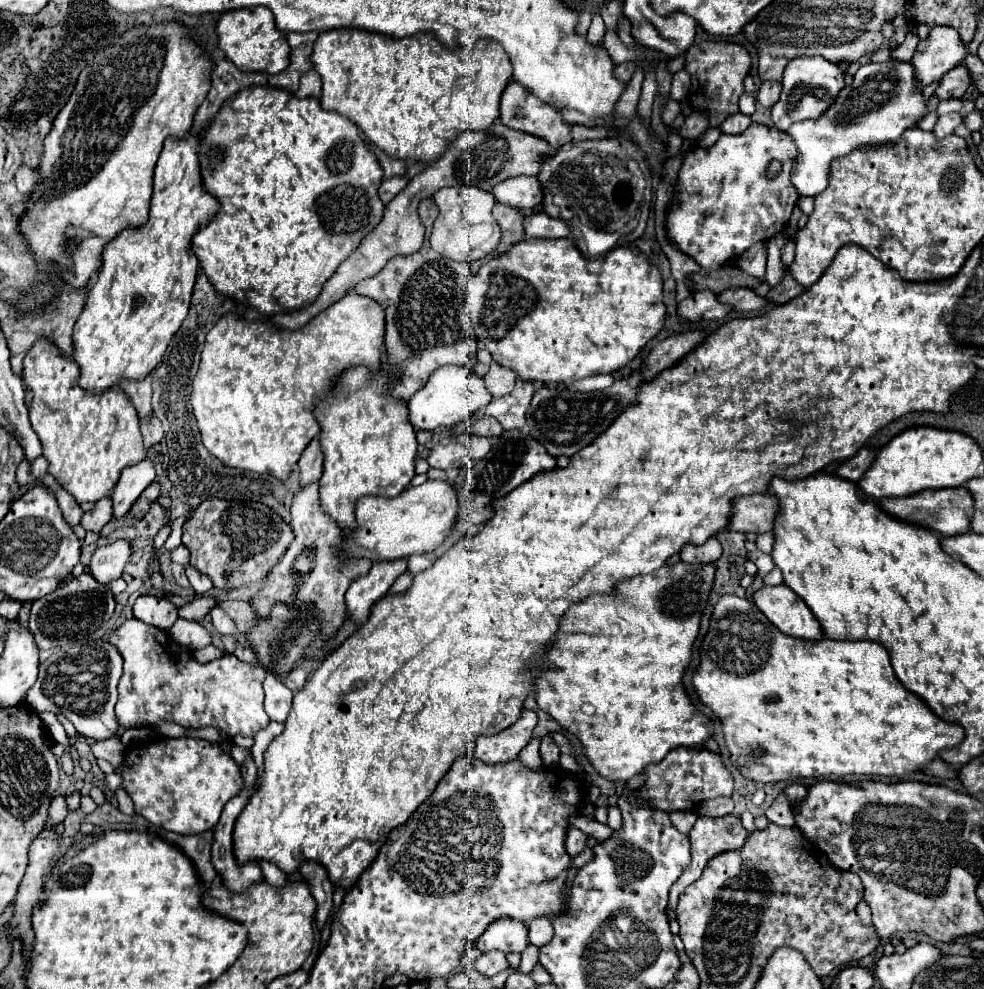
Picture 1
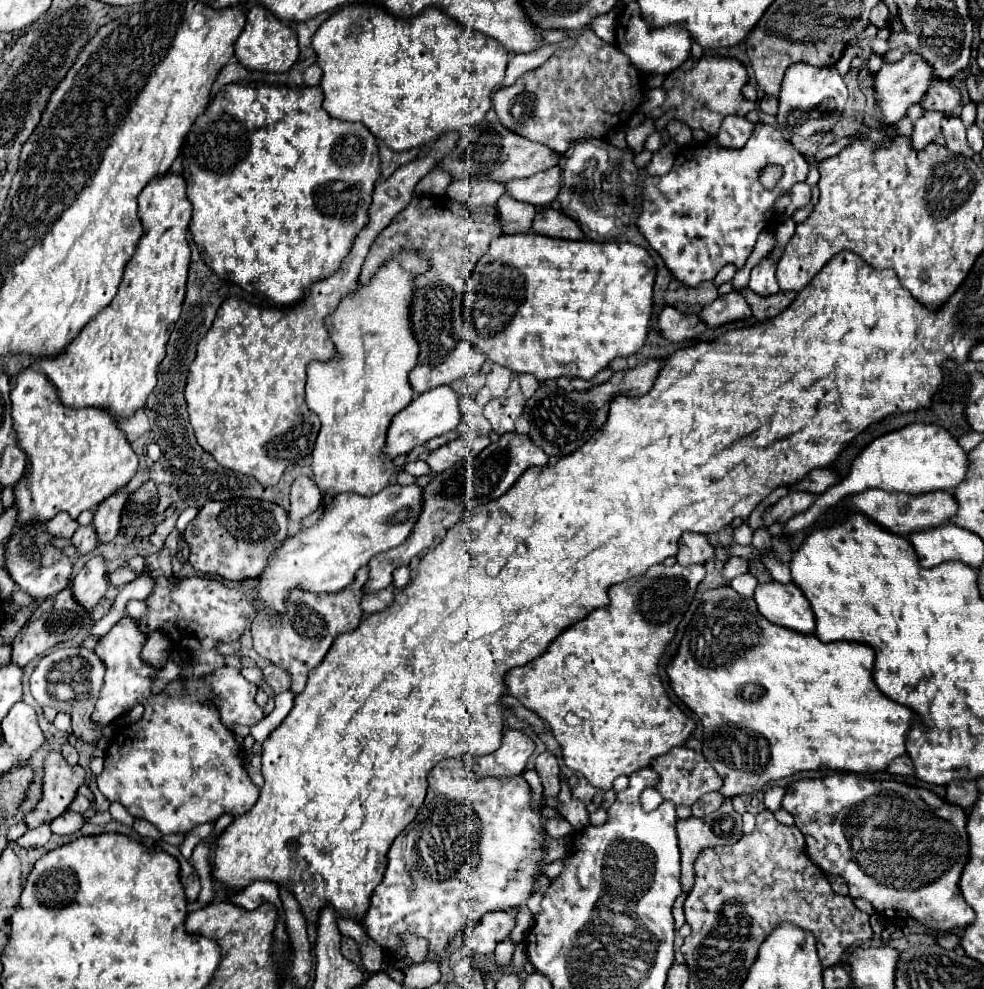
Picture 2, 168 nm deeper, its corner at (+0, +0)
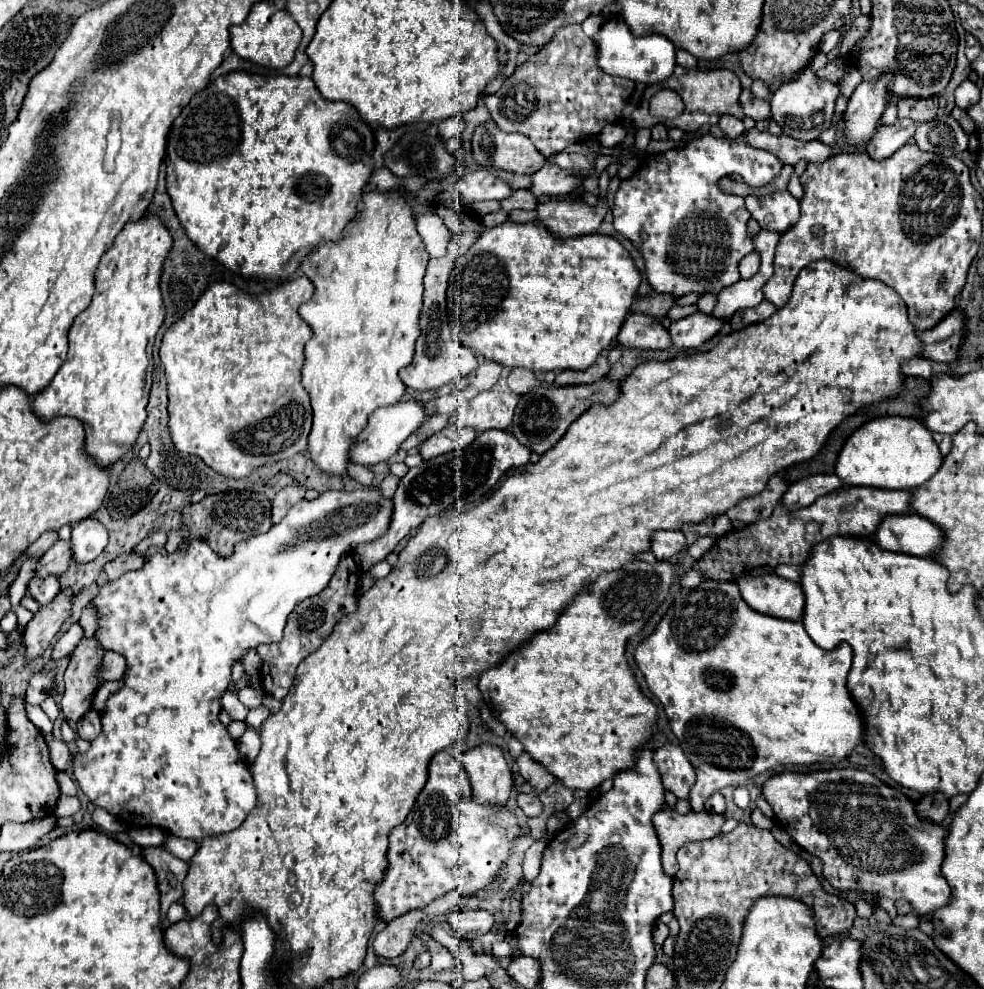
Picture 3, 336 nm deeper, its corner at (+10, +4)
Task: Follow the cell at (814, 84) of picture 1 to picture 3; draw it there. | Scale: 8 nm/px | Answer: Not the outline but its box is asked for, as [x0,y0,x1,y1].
[771,69,839,141]

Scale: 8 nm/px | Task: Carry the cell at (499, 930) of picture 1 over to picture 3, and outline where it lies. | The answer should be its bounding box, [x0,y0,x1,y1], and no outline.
[445,909,493,939]

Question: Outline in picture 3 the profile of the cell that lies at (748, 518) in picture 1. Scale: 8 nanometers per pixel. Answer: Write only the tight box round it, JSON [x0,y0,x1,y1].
[783,475,843,509]

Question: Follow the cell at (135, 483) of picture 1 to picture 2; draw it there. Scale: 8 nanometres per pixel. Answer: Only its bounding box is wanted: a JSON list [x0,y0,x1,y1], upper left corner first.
[93,487,131,543]

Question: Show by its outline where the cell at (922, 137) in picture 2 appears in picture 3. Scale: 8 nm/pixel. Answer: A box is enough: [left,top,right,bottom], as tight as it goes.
[867,119,917,161]

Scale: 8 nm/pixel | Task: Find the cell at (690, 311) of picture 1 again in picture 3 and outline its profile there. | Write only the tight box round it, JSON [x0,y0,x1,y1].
[615,315,671,349]

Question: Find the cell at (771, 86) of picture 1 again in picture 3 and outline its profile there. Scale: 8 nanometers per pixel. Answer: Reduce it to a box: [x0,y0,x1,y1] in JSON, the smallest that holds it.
[741,91,771,121]

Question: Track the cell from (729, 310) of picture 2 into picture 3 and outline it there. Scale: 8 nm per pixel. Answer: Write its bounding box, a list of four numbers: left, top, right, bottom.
[669,313,723,349]

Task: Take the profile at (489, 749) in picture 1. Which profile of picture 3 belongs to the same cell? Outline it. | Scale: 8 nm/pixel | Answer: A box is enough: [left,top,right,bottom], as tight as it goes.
[459,745,513,807]

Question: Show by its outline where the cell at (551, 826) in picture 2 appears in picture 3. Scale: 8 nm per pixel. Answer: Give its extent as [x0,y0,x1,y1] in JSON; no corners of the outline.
[517,793,541,817]

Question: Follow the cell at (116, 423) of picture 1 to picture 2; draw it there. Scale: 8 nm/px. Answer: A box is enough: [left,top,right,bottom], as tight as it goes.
[11,367,139,523]

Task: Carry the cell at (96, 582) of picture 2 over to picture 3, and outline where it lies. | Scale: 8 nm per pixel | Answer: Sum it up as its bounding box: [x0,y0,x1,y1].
[23,591,73,663]

